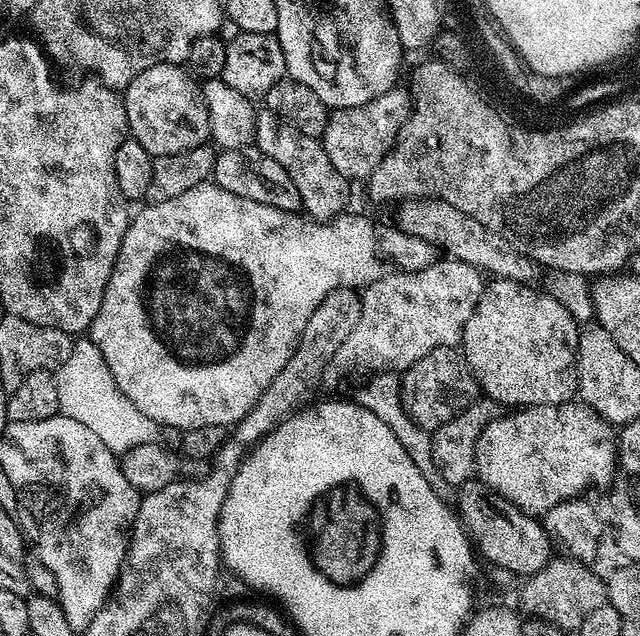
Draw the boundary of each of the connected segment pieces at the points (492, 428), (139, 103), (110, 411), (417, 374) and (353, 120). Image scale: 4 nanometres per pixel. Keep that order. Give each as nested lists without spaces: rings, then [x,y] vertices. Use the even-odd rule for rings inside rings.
[[[583,402],[538,404],[535,406],[524,406],[513,412],[516,412],[513,416],[508,416],[508,414],[501,415],[490,426],[486,426],[486,430],[482,430],[482,434],[478,438],[478,446],[476,447],[475,475],[483,480],[484,484],[490,490],[494,490],[502,498],[509,500],[518,510],[528,513],[529,516],[540,518],[554,506],[563,504],[567,500],[576,500],[577,498],[583,497],[584,495],[582,494],[587,488],[600,488],[603,484],[608,486],[613,483],[618,471],[618,432],[613,425],[604,420],[591,406]]]
[[[157,63],[135,76],[123,89],[122,99],[131,139],[138,141],[153,158],[182,154],[210,140],[210,122],[201,85],[187,67]]]
[[[91,338],[77,339],[70,350],[70,358],[55,369],[54,375],[58,382],[60,415],[74,418],[74,422],[82,422],[82,426],[90,426],[112,452],[123,454],[134,446],[159,441],[161,425],[146,418],[146,414],[122,394],[118,382],[114,382],[114,374],[110,374],[110,366],[106,366],[106,358],[102,358]]]
[[[459,347],[430,350],[426,358],[418,358],[414,366],[407,368],[400,380],[400,402],[419,428],[435,430],[442,427],[477,396],[476,375]]]
[[[395,95],[380,96],[369,104],[363,104],[357,108],[337,108],[328,117],[328,125],[322,137],[322,143],[330,162],[334,162],[334,168],[338,174],[345,176],[349,182],[356,182],[363,178],[371,177],[372,171],[384,160],[387,154],[396,144],[396,137],[404,126],[406,119],[406,104],[395,100]]]

